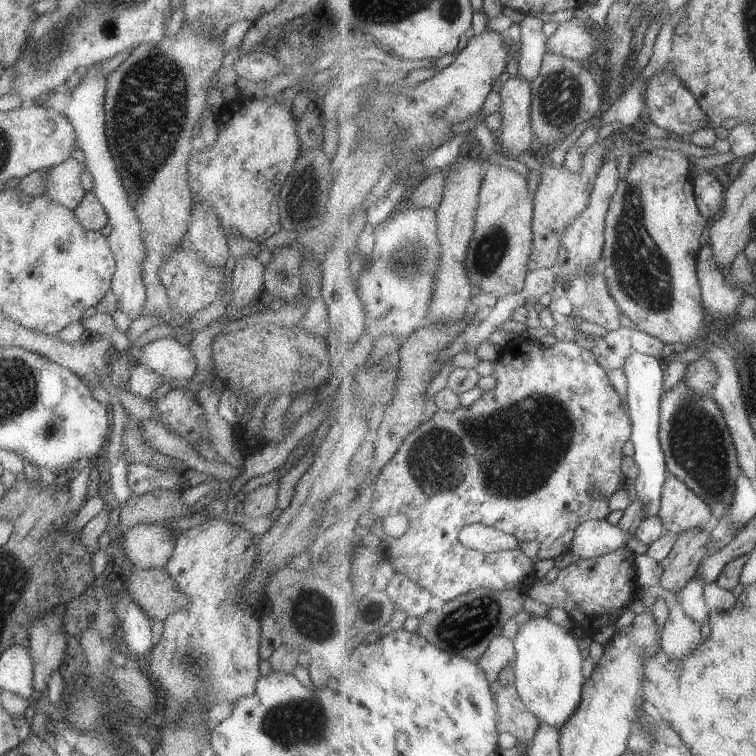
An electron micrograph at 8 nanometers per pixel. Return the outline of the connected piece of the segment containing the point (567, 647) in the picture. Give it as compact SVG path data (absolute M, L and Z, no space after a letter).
M535 616L522 624L515 638L517 657L517 687L528 708L543 724L563 729L583 705L584 688L589 678L584 676L584 654L580 650L574 629L558 625L545 616Z

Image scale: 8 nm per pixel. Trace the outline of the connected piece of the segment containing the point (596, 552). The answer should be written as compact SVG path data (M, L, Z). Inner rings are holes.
M592 519L577 531L570 552L575 560L598 558L629 544L632 536L607 519Z

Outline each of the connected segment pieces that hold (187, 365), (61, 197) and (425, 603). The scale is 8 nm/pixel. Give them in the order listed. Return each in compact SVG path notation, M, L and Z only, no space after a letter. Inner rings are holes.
M164 336L151 341L141 348L141 352L133 363L146 365L177 384L190 380L197 372L196 358L190 346L183 345L174 337Z
M75 158L64 160L48 172L44 195L73 211L85 196L86 191L80 183L80 176L85 170L87 166Z
M400 572L392 579L386 591L398 609L419 619L432 610L432 602L436 597L429 588L420 586Z

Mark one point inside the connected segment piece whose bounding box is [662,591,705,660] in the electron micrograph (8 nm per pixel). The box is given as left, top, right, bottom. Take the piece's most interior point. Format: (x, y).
(681, 636)

